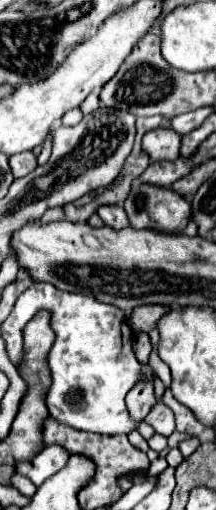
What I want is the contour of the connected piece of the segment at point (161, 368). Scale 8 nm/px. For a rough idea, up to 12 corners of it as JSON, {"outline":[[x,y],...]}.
{"outline":[[153,350],[149,364],[165,388],[172,382],[169,367]]}

